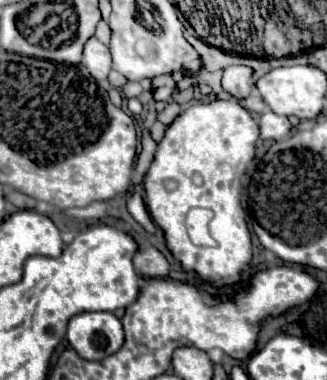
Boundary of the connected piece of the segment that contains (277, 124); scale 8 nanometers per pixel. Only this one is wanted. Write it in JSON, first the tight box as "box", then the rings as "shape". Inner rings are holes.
{"box":[259,111,291,139],"shape":[[[265,111],[259,115],[259,127],[261,127],[261,139],[279,139],[291,131],[289,119],[273,111]]]}

